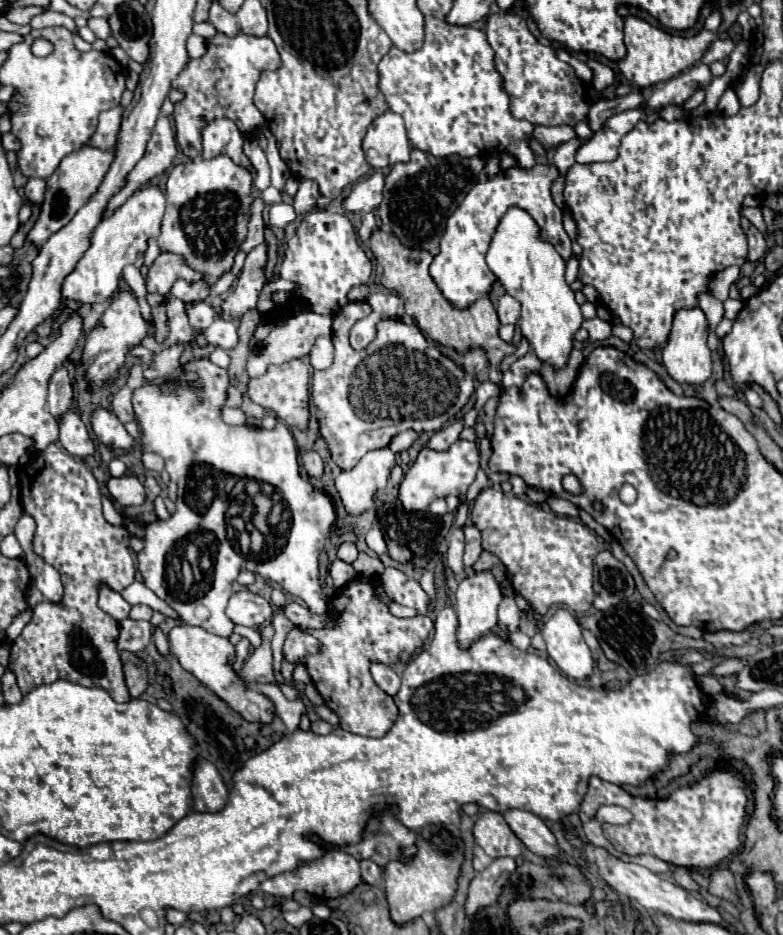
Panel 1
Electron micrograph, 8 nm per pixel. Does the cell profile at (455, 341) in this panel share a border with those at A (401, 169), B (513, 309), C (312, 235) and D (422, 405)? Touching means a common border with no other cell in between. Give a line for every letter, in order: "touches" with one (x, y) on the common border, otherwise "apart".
A: touches (403, 242)
B: touches (497, 315)
C: touches (371, 256)
D: touches (426, 335)

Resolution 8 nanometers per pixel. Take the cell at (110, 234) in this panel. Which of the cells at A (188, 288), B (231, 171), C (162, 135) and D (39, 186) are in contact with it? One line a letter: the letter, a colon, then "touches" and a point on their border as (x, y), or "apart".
A: apart
B: touches (163, 215)
C: touches (125, 200)
D: apart

